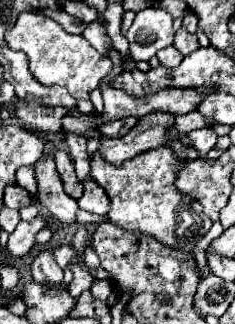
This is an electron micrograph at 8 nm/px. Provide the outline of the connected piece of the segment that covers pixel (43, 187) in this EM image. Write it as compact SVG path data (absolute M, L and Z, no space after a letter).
M51 155L41 157L35 163L35 175L37 175L39 201L51 211L51 215L57 217L61 223L67 223L67 225L77 223L79 205L75 199L71 199L63 191L63 183L59 179L59 173L55 169L55 161Z

